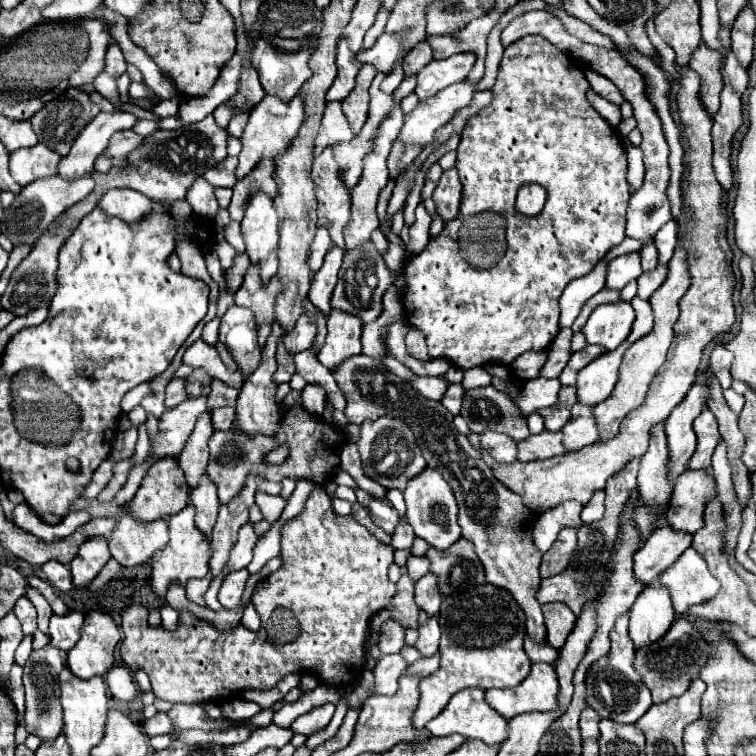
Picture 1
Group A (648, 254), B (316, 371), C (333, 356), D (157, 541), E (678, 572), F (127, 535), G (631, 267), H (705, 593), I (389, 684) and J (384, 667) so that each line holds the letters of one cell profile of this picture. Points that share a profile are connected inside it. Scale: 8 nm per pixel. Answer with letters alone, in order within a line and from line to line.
A
B
C
D F
E H
G
I J

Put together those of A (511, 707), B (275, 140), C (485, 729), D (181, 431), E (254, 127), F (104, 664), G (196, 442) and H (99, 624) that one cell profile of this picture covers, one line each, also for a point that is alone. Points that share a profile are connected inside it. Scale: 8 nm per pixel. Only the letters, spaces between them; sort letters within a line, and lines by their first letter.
A
B E
C
D
F H
G

